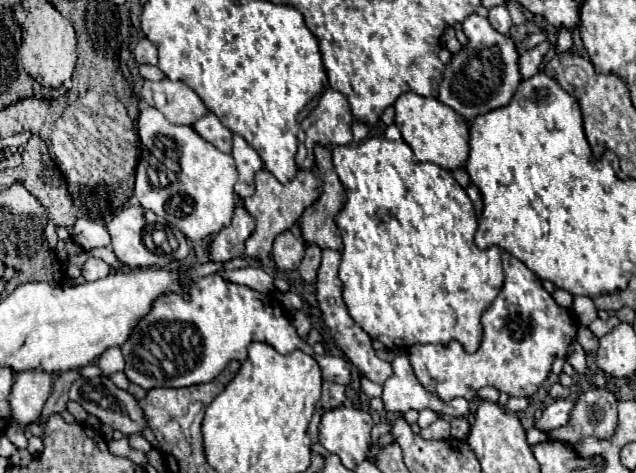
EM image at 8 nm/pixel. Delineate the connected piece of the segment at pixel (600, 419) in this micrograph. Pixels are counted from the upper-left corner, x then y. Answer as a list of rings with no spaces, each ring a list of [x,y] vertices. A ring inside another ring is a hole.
[[[594,388],[594,390],[580,394],[572,410],[570,426],[552,430],[550,438],[562,440],[570,446],[574,446],[584,436],[610,438],[618,422],[616,402],[618,398],[614,396],[614,392],[602,390],[602,388]]]

